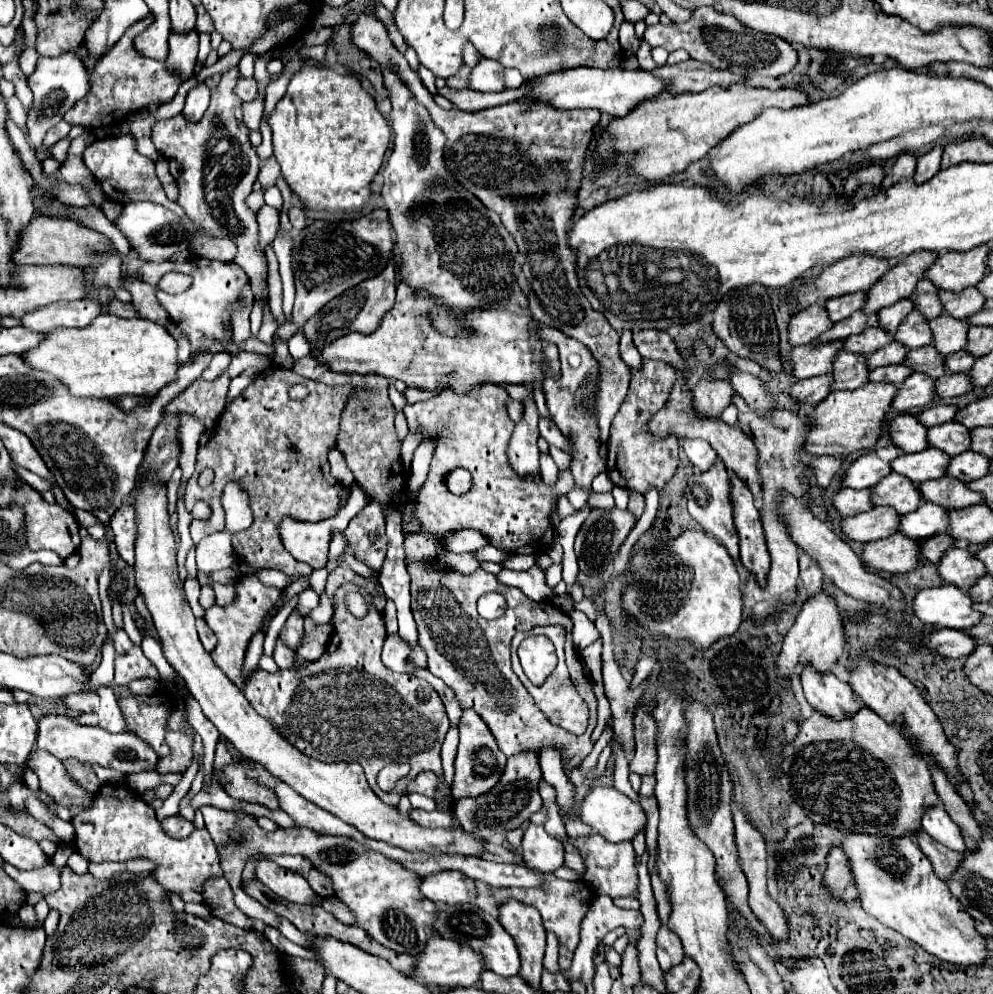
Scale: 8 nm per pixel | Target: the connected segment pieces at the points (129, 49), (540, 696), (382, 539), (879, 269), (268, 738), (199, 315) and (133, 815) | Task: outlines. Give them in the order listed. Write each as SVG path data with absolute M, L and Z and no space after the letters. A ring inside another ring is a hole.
M153 15L137 21L127 29L127 33L117 41L115 49L111 49L103 59L97 63L87 61L87 67L91 67L91 91L75 103L71 111L65 113L65 121L69 119L71 125L81 127L101 127L101 125L113 125L115 121L123 121L131 111L145 109L149 103L167 103L175 97L179 85L193 75L193 67L197 61L199 51L199 37L197 31L191 31L189 35L173 35L169 37L169 59L165 63L159 63L155 59L149 59L141 55L135 49L135 37L147 29L153 23Z
M533 627L533 629L527 631L527 633L517 633L517 635L513 637L513 643L511 643L511 661L513 661L513 671L519 675L521 683L527 687L529 695L535 699L537 707L545 713L545 717L547 717L553 725L557 725L557 727L561 727L561 729L565 729L565 731L569 731L569 733L575 733L575 735L581 735L581 733L587 729L587 711L589 711L589 709L587 709L585 701L581 699L581 695L579 695L579 693L571 687L571 683L569 683L569 671L567 671L567 665L565 665L565 659L563 659L563 629L561 629L561 627ZM529 635L545 635L545 637L549 637L551 641L555 641L555 649L557 649L557 657L559 657L557 669L547 677L547 681L545 681L541 687L535 687L535 685L525 677L523 669L519 667L517 647L519 647L519 643L521 643L525 637L529 637Z
M371 501L349 527L343 531L347 545L353 551L353 557L371 569L379 571L387 553L387 535L383 523L383 509L377 501Z
M855 253L829 265L811 285L801 287L799 311L823 297L839 297L855 291L869 291L891 267L889 259L873 257L869 253Z
M139 473L137 481L135 481L135 489L131 491L131 495L135 497L133 509L135 509L135 525L137 525L137 537L135 537L135 581L137 581L137 589L141 593L141 597L145 599L147 609L151 611L153 617L153 625L161 637L161 645L163 645L163 653L167 657L167 661L175 667L175 671L179 673L179 677L185 681L189 693L199 701L205 717L219 729L219 733L229 739L247 759L261 763L271 775L275 775L277 779L281 779L283 783L291 785L291 789L295 789L297 793L301 793L301 797L305 797L307 801L319 805L321 809L337 815L339 819L343 819L345 823L353 825L355 829L359 829L361 833L365 833L365 837L369 839L377 839L377 841L385 841L389 845L401 847L405 851L421 851L421 853L429 853L429 855L463 855L463 857L481 857L481 853L485 851L485 839L477 837L475 833L465 831L461 825L457 827L439 827L439 829L425 829L421 825L417 825L415 821L411 821L407 815L403 815L397 807L385 805L367 785L365 773L361 769L361 765L357 763L323 763L317 761L313 757L307 757L305 753L301 753L299 749L295 749L289 741L283 741L283 737L273 729L273 725L269 721L265 721L261 715L255 713L255 709L249 705L249 701L245 699L245 695L225 677L225 673L221 673L221 669L217 669L217 665L213 663L211 655L203 649L199 637L197 637L197 629L195 629L195 615L189 607L189 601L185 597L185 589L183 589L183 581L179 579L179 569L177 569L177 557L175 557L175 537L169 525L169 513L167 513L167 487L165 483L161 483L155 473Z
M189 259L185 263L175 263L175 261L169 261L169 263L161 263L161 265L149 265L145 263L141 269L139 269L139 279L143 283L149 283L153 287L157 287L159 279L169 273L169 271L179 271L179 273L185 273L193 279L191 287L185 291L185 293L179 293L179 295L169 295L161 289L157 289L157 301L159 305L169 313L171 321L181 325L183 327L183 333L189 337L189 343L191 343L191 351L193 353L199 353L201 349L207 351L209 345L213 343L213 339L225 339L223 335L223 325L221 325L221 313L223 309L233 303L233 309L235 309L235 303L239 299L239 291L241 287L247 283L247 275L245 271L235 265L235 263L223 263L223 261L209 261L209 259Z
M123 783L103 785L97 791L97 801L93 801L93 809L89 813L81 813L73 817L75 827L75 849L89 863L103 861L131 861L131 859L147 859L155 863L155 869L149 875L163 887L167 895L177 893L185 903L201 901L205 903L215 917L229 921L241 929L251 929L249 917L245 917L233 903L233 893L223 877L219 855L209 837L207 829L193 831L185 839L171 839L163 833L155 811L141 799L133 789Z

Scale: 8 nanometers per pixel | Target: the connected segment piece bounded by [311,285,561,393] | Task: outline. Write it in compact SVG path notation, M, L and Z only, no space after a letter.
M399 285L397 301L395 301L393 309L389 309L381 317L381 321L373 333L365 335L359 331L351 331L339 339L331 341L329 345L323 345L321 351L311 351L311 355L319 363L325 363L335 373L361 373L361 375L375 373L375 375L383 375L387 379L401 379L407 387L417 387L423 391L437 391L437 387L441 387L441 389L451 389L453 393L469 393L475 385L481 385L481 383L531 385L535 381L547 379L549 369L551 369L553 379L561 377L557 345L539 335L537 323L533 321L531 315L527 315L527 313L519 315L515 311L473 311L465 321L475 327L475 335L449 339L445 335L439 335L429 321L429 309L433 305L435 305L435 301L431 297L427 297L425 293L413 293L407 285Z

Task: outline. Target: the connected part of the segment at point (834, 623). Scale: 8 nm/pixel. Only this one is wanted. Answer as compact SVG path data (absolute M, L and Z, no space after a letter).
M819 591L815 595L811 595L801 611L797 613L797 619L791 627L791 631L787 633L785 641L783 641L783 649L781 655L777 659L777 667L781 671L783 677L791 677L793 673L801 673L805 663L811 663L817 671L831 671L833 665L839 661L839 657L843 655L847 645L845 639L845 623L841 617L841 611L837 607L837 601L827 595L825 591Z

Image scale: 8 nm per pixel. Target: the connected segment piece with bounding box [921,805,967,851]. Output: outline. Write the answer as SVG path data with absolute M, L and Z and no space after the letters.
M935 805L935 807L929 807L921 819L921 825L923 829L933 837L937 839L939 843L943 843L945 847L953 849L953 851L965 851L965 843L963 843L963 837L961 837L961 831L959 827L951 821L951 817L945 813L943 805Z

